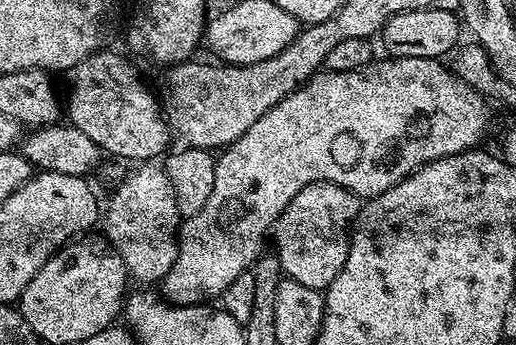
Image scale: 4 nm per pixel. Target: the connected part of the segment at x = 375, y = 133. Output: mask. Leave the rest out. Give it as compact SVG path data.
M383 57L375 60L362 70L352 72L336 72L335 70L321 69L317 74L312 75L308 81L298 90L293 90L280 104L268 108L244 136L240 136L232 145L225 147L216 158L216 180L212 180L212 196L208 196L208 204L196 212L196 216L185 219L178 228L178 255L176 264L168 268L166 277L160 283L161 297L167 302L176 306L197 306L207 300L217 299L240 276L240 272L251 269L263 253L262 237L271 233L272 227L278 218L288 208L288 204L296 196L296 192L303 190L308 184L313 182L331 182L337 186L351 190L358 195L359 199L369 200L388 192L400 180L404 180L414 170L421 166L426 166L429 162L434 162L438 158L443 158L449 154L459 154L465 150L473 150L479 145L478 142L486 134L486 125L490 122L490 114L486 111L487 99L472 89L463 78L459 78L449 65L445 66L445 61L437 58L392 58Z

